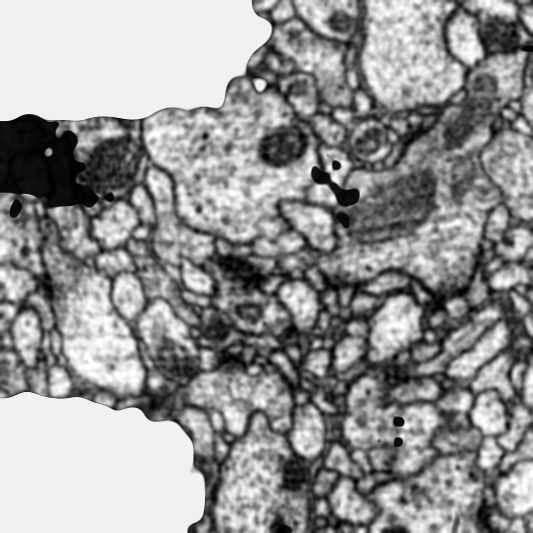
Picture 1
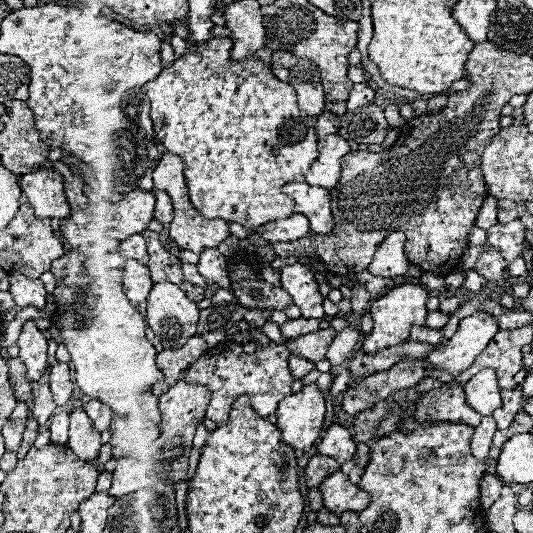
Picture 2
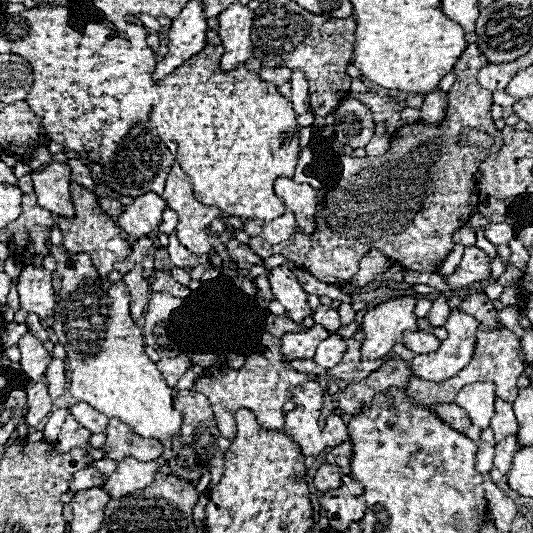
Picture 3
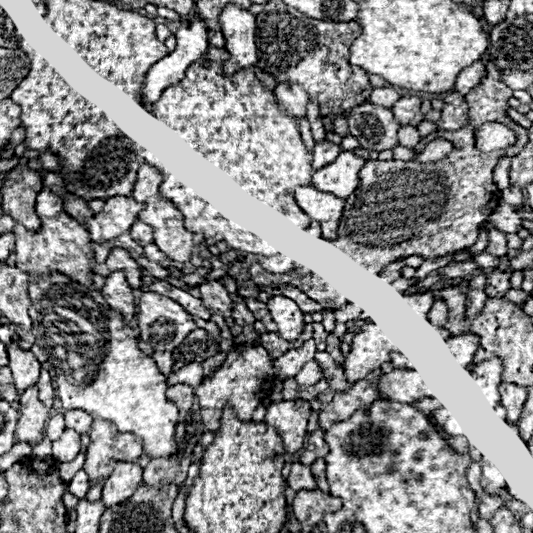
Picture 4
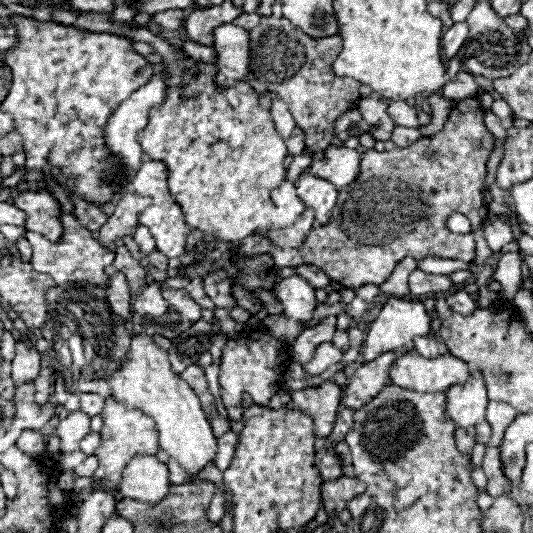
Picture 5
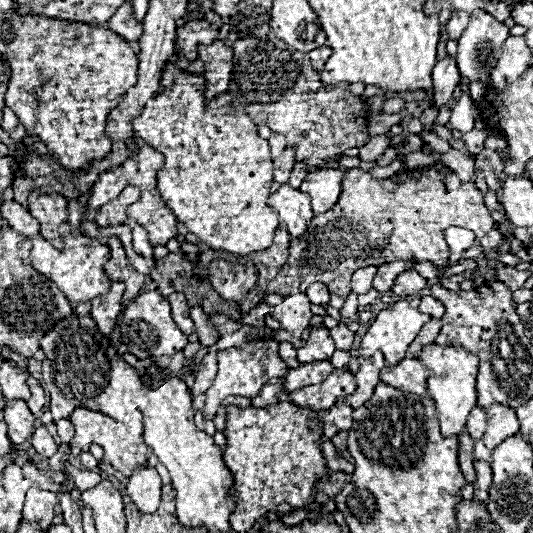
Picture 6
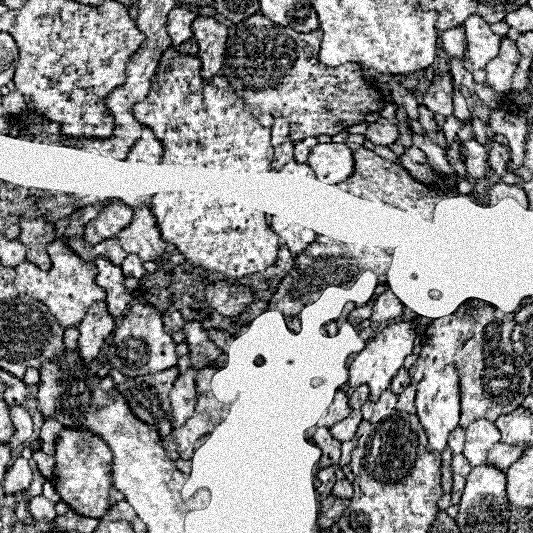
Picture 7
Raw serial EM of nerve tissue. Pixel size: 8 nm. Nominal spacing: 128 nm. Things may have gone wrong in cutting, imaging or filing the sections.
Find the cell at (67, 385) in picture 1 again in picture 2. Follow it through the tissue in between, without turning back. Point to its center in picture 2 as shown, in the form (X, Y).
(61, 383)

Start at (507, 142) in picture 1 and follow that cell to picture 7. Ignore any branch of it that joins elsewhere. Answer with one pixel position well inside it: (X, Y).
(500, 158)

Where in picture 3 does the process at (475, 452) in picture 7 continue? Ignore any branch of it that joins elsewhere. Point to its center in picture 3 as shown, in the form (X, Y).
(505, 423)

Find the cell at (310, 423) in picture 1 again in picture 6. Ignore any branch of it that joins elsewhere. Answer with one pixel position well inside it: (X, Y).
(340, 384)

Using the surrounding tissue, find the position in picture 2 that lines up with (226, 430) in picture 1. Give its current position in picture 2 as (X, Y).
(209, 420)

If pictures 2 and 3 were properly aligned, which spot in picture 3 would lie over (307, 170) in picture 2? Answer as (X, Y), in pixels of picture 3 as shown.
(296, 170)

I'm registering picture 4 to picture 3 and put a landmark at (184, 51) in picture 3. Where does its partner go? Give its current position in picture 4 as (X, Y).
(194, 51)

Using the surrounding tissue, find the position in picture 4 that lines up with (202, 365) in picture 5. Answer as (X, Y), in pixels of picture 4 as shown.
(191, 374)

